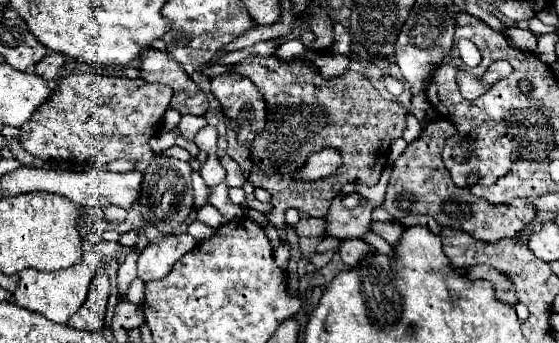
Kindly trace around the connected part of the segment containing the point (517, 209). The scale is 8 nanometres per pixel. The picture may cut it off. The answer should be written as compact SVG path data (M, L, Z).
M449 120L429 122L421 136L411 142L405 152L395 160L393 174L389 178L385 200L381 208L385 208L393 218L405 218L409 214L423 214L437 220L441 226L451 226L471 234L477 240L497 242L501 238L515 236L525 224L531 224L537 216L537 206L529 200L513 200L511 204L491 204L485 198L477 198L469 192L469 188L459 188L449 176L449 170L443 164L441 152L449 136L455 136L455 126Z

